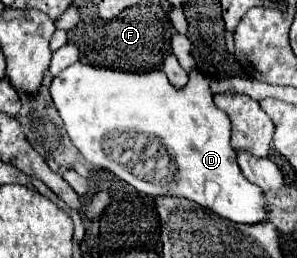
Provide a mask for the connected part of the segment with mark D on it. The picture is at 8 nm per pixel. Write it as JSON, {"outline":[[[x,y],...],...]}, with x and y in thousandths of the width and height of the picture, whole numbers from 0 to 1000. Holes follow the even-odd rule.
{"outline":[[[253,240],[219,264],[205,295],[178,302],[165,364],[239,550],[286,620],[367,667],[394,667],[407,698],[475,752],[515,767],[556,752],[616,760],[717,814],[744,845],[805,868],[906,860],[886,736],[811,674],[811,651],[791,628],[791,581],[771,558],[771,457],[717,403],[704,302],[677,279],[650,271],[636,287],[636,326],[589,349],[542,271],[441,287]],[[421,512],[434,512],[434,527],[515,527],[589,636],[582,698],[562,698],[556,713],[475,713],[475,682],[407,667],[407,620],[380,605],[367,543],[394,543],[394,527],[421,527]]]}

